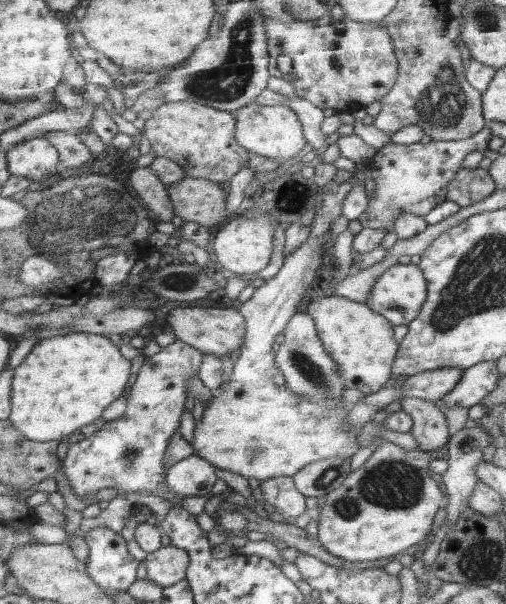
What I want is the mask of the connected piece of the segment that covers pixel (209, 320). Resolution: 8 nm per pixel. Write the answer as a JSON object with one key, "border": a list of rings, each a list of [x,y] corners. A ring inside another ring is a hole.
{"border":[[[176,307],[167,314],[167,325],[173,329],[176,339],[184,341],[199,351],[222,357],[242,346],[247,335],[247,319],[239,311],[215,307]]]}

